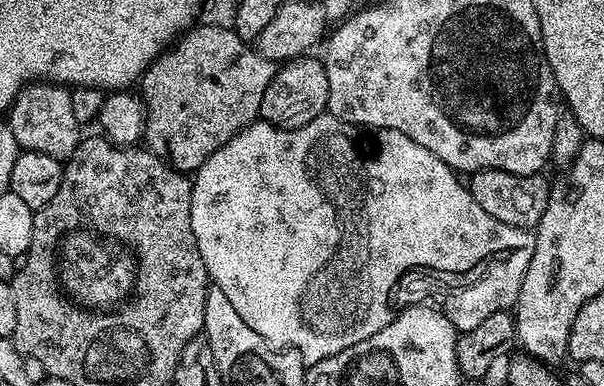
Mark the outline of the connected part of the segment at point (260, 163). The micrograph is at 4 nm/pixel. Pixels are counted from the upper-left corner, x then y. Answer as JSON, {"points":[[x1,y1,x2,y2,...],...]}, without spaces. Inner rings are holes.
{"points":[[324,114,313,118,300,128,278,128,272,124,256,122,243,128,225,146,221,146,194,173,191,185,191,221,193,222,193,238,197,238,197,246,201,250,201,258,207,267,210,283,216,288,225,290,225,298,233,302,237,314,245,318,245,323,253,326,261,338,284,350,299,353,304,365,310,366,329,358,333,354,341,354,349,346,357,342,365,342,365,338,373,338,377,330,385,330,389,326,388,294,391,284,399,277,399,272,419,264,427,264,427,268,435,268,441,278,445,278,445,295,447,298,446,314,449,322,460,333,473,330,489,318,489,314,497,314,510,309,519,297,521,282,525,272,529,270,529,262,535,249,534,235,526,228,505,226,505,222,497,222,497,218,485,214,481,206,477,206,470,187,459,180,455,169,441,162,425,146,417,146,413,138,401,134,397,130,376,128,368,130,358,124,350,124,341,118]]}

